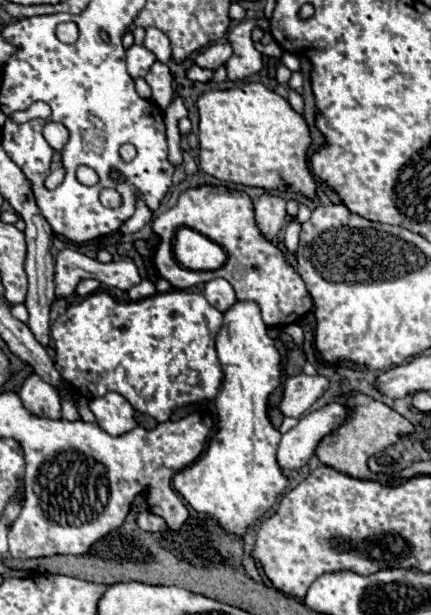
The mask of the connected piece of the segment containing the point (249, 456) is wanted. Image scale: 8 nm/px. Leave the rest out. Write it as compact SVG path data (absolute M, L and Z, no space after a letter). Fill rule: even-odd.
M236 301L224 311L224 323L216 335L216 353L224 371L224 381L216 395L220 423L206 455L176 473L174 489L194 511L214 517L226 531L244 535L288 485L276 461L280 433L272 427L266 411L266 401L282 379L280 353L268 337L260 307L254 301Z

